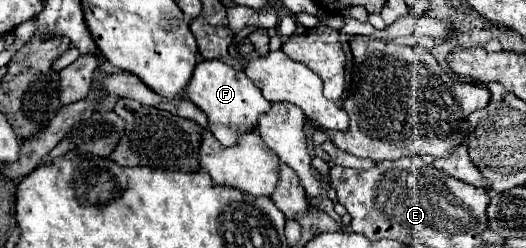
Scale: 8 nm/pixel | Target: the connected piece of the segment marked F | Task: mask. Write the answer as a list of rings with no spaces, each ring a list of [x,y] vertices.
[[[204,60],[196,66],[194,76],[186,86],[186,98],[208,116],[208,130],[224,146],[234,146],[238,136],[254,132],[258,118],[270,110],[270,102],[264,100],[260,88],[256,88],[244,72],[238,72],[220,60]]]

